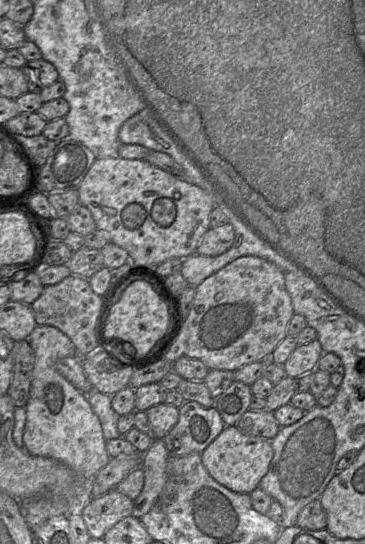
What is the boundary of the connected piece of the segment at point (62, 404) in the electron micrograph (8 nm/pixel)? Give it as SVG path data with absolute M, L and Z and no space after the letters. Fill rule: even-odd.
M37 325L28 336L28 342L34 351L34 368L29 400L25 406L25 450L32 456L56 459L77 474L93 479L111 459L100 420L87 396L55 369L57 360L76 355L75 345L63 332L49 325Z

